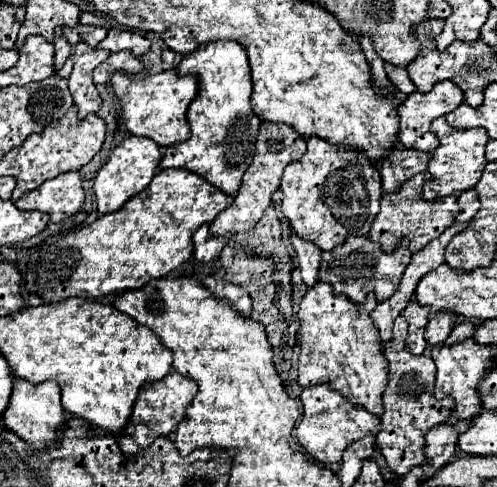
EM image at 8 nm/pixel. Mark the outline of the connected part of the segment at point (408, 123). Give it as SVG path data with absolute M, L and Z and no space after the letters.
M447 80L437 82L431 92L425 92L425 94L413 92L413 94L409 94L409 96L397 106L397 114L399 114L399 122L401 122L401 128L399 128L399 134L397 134L399 142L401 142L405 148L413 148L413 150L421 150L421 152L433 152L433 150L437 148L439 140L437 140L437 136L429 130L431 122L433 122L435 118L445 116L447 112L455 110L461 102L463 102L463 92L461 92L461 88L455 86L453 82L447 82Z

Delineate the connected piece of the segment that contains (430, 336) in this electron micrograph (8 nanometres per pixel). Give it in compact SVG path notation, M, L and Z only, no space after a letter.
M437 312L437 316L433 320L429 320L429 324L427 324L425 340L431 346L443 344L447 340L447 336L451 334L455 322L457 322L457 316L453 312Z

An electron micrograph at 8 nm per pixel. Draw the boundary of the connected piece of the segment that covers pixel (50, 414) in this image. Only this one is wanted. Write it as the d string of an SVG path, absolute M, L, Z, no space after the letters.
M15 378L13 380L13 392L9 398L9 406L3 412L3 424L13 430L19 438L29 442L35 450L49 448L55 438L59 426L65 422L65 414L61 408L61 390L55 382L41 382L41 384L31 384L25 380Z

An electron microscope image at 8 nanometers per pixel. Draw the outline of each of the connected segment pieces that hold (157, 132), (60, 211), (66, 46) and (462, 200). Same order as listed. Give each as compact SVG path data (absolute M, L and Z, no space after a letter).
M173 68L147 76L143 80L133 78L131 74L125 74L125 72L115 72L111 78L111 86L121 100L125 126L131 134L147 136L155 140L159 146L171 146L191 136L185 112L191 100L197 96L197 86L199 86L197 76L191 76L191 74L179 76L177 70Z
M79 172L61 174L55 180L47 180L41 188L25 194L15 202L19 210L41 210L47 212L51 222L61 222L65 218L81 212L85 202L85 192L81 186Z
M57 36L53 40L53 46L55 46L55 70L59 70L65 64L65 60L71 54L73 48L71 48L71 44L63 36Z
M473 190L461 192L457 198L457 204L461 206L461 212L457 214L455 222L469 222L479 210L479 200L477 200L477 194Z

